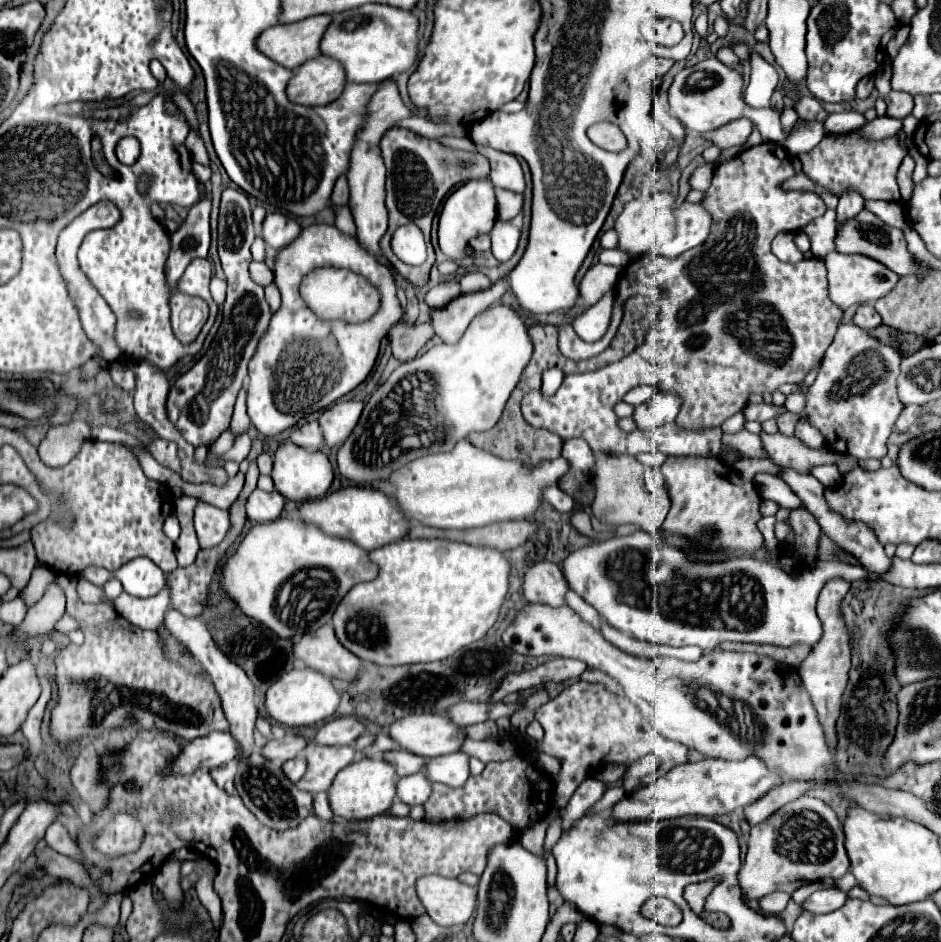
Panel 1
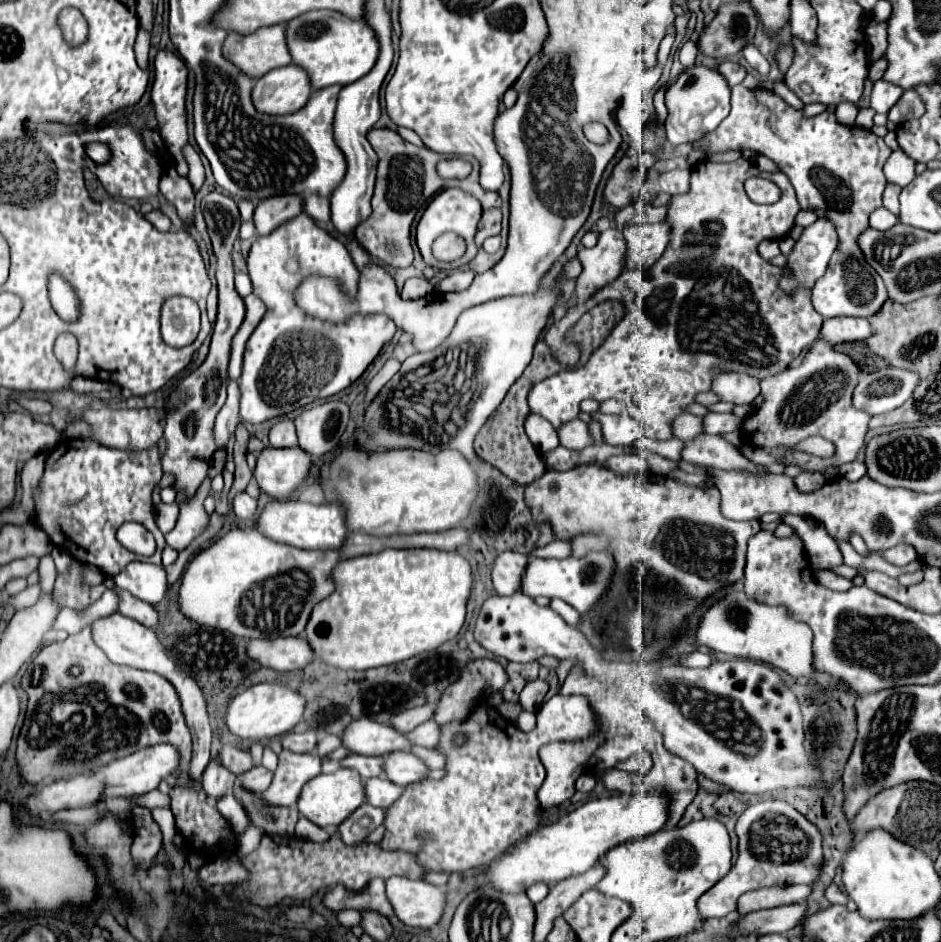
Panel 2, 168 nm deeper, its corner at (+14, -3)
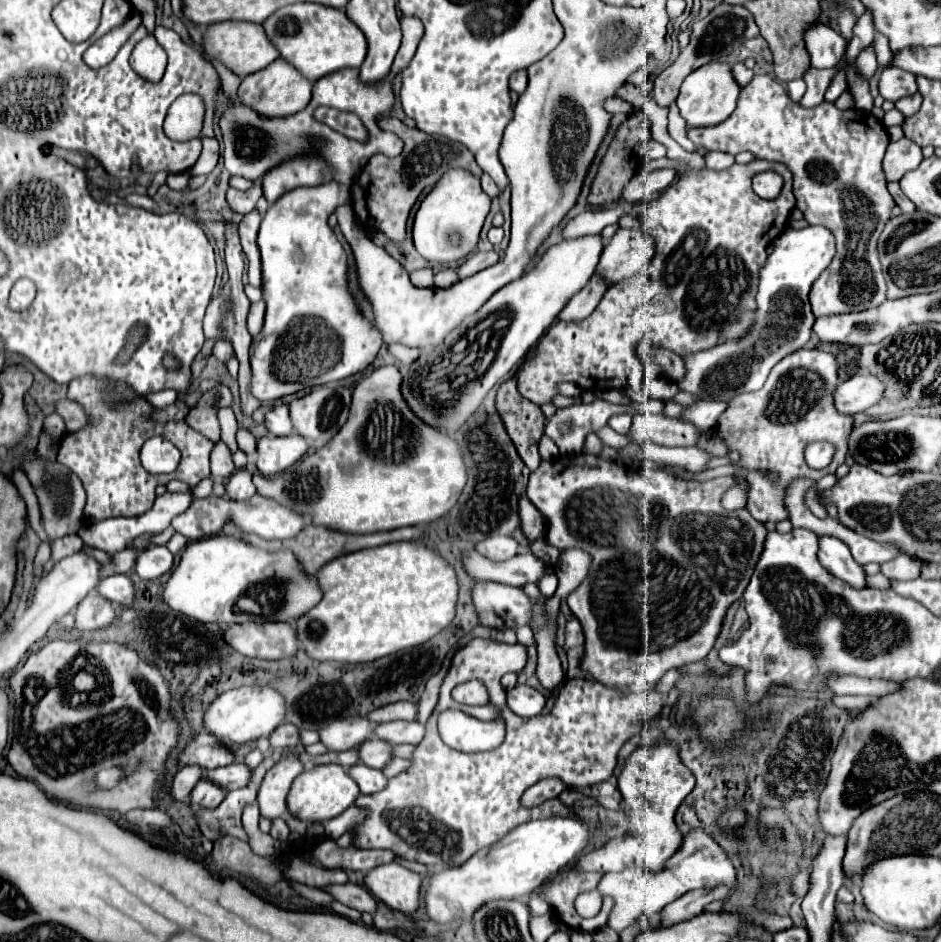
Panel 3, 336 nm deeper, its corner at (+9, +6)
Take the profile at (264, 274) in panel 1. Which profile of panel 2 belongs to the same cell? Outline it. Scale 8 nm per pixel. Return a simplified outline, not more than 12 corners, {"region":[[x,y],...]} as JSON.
{"region":[[247,273],[235,275],[235,289],[243,299],[251,293]]}

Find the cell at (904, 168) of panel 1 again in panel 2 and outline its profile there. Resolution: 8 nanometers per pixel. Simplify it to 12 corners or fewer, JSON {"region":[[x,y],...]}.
{"region":[[885,187],[883,205],[899,217],[901,187]]}

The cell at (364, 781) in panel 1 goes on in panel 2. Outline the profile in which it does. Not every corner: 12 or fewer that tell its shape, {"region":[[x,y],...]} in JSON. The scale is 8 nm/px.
{"region":[[341,767],[305,783],[297,809],[325,829],[363,801],[357,771]]}

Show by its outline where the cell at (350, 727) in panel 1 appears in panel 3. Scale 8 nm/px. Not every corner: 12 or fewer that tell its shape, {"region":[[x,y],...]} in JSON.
{"region":[[284,722],[270,734],[272,748],[296,748],[300,728]]}

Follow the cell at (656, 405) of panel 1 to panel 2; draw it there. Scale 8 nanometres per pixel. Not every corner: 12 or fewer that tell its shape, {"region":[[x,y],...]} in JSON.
{"region":[[601,415],[609,445],[633,445],[643,425],[629,415]]}

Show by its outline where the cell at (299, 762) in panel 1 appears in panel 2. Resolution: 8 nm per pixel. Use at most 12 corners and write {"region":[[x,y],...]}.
{"region":[[253,767],[239,775],[239,785],[251,793],[269,787],[273,773]]}

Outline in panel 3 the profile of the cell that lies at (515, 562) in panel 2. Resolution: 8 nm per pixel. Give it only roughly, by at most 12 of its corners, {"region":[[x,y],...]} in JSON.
{"region":[[494,536],[478,542],[476,552],[494,562],[518,554],[512,536]]}

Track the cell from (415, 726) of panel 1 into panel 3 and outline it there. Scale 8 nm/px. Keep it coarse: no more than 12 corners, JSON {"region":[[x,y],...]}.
{"region":[[366,716],[336,720],[320,730],[328,750],[358,748],[374,736]]}

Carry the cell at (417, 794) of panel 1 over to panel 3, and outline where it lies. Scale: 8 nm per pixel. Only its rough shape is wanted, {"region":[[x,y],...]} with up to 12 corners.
{"region":[[352,766],[350,776],[362,794],[380,792],[388,778],[382,770]]}

